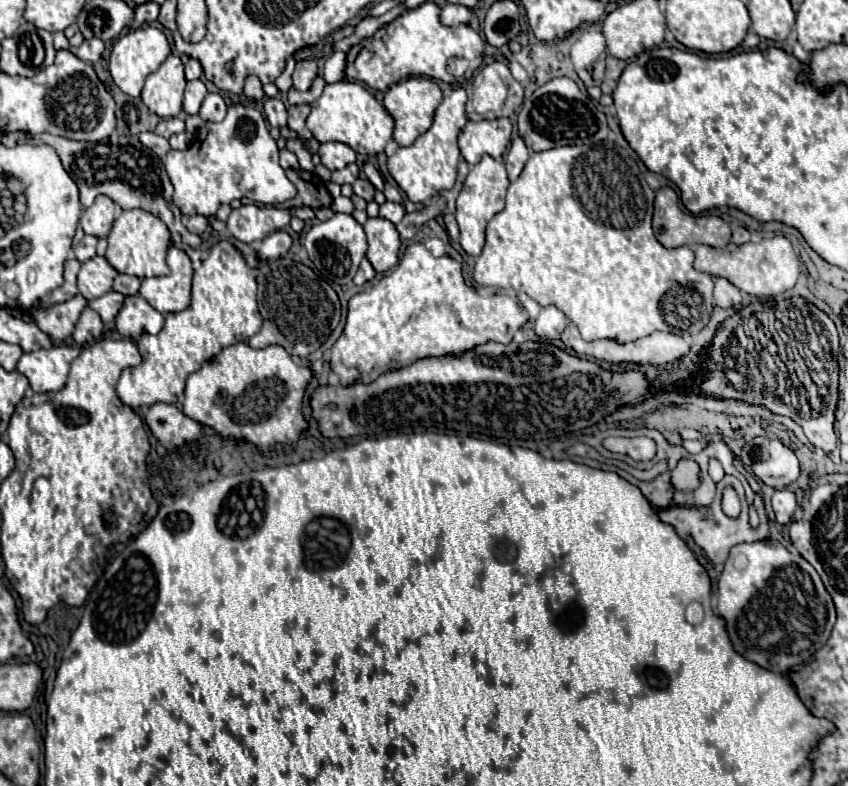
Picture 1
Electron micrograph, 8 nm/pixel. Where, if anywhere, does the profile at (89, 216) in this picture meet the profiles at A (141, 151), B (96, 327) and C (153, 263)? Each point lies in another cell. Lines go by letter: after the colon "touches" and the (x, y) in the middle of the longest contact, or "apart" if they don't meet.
A: touches (107, 197)
B: apart
C: touches (112, 224)

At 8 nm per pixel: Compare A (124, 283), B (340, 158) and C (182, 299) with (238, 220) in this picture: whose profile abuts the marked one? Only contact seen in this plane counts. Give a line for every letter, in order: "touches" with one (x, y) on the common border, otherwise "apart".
A: apart
B: apart
C: apart

